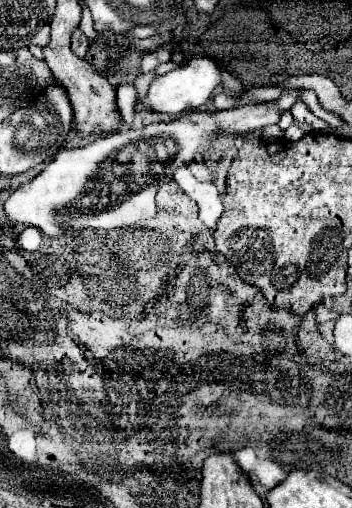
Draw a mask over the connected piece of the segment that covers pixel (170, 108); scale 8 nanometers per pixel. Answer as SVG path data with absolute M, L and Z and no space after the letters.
M193 57L187 65L177 67L173 71L169 71L167 75L161 75L161 77L153 79L153 83L149 87L149 93L145 97L145 107L149 111L163 113L163 115L177 115L185 109L197 109L209 99L211 91L219 83L221 83L219 67L207 57Z

